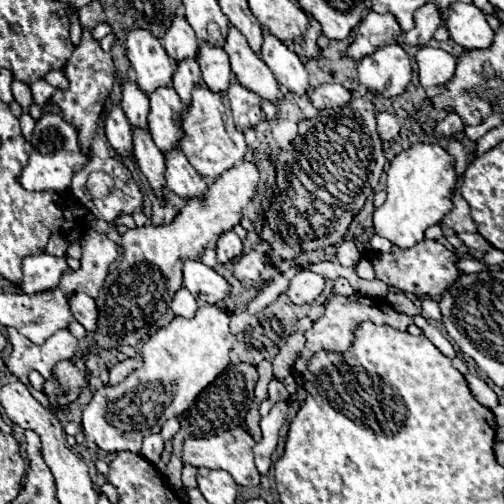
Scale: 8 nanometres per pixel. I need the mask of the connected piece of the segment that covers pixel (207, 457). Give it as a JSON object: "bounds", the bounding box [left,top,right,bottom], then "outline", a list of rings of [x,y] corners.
{"bounds":[184,428,260,486],"outline":[[[234,428],[228,432],[222,432],[218,436],[212,438],[190,438],[184,442],[184,462],[192,464],[196,468],[204,466],[204,468],[212,468],[212,470],[226,470],[230,472],[230,476],[242,484],[242,486],[258,486],[260,484],[260,474],[254,466],[254,458],[252,458],[252,448],[254,448],[254,440],[248,434],[248,430],[244,428]]]}

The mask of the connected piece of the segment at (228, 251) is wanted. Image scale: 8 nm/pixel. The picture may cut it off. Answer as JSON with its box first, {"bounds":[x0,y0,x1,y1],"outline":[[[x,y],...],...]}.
{"bounds":[216,232,242,264],"outline":[[[236,232],[222,234],[222,238],[218,240],[218,246],[216,246],[216,252],[218,252],[218,262],[220,264],[228,264],[234,258],[238,258],[242,254],[242,242],[236,236]]]}

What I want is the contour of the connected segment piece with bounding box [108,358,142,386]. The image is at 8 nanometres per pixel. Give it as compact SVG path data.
M126 358L124 362L118 362L116 366L110 368L110 382L108 382L108 386L120 384L128 374L138 370L140 366L142 366L142 358Z

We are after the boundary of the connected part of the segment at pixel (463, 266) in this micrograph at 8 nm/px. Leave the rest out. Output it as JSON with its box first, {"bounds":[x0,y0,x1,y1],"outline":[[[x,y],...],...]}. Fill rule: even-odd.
{"bounds":[456,259,490,273],"outline":[[[477,259],[461,260],[456,263],[458,269],[463,273],[479,273],[481,271],[490,271],[490,267]]]}

